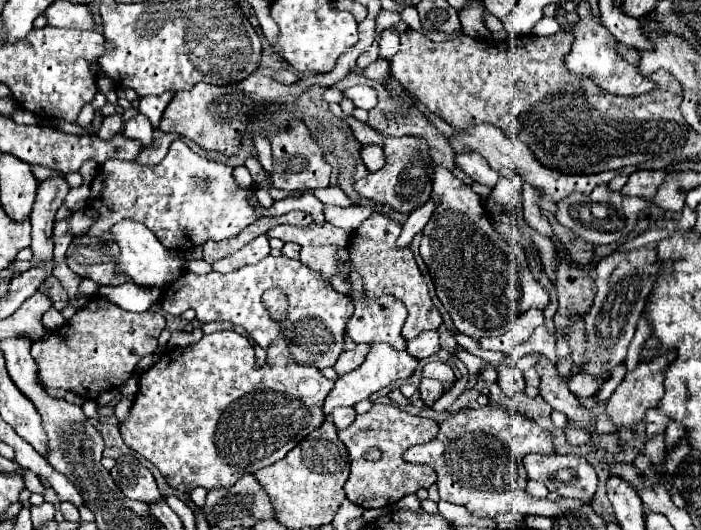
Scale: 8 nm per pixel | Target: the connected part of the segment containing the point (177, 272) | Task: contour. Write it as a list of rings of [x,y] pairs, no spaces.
[[[120,220],[120,224],[114,224],[110,228],[110,240],[120,246],[120,256],[116,260],[116,272],[126,276],[130,282],[138,286],[166,286],[186,272],[184,260],[170,256],[168,250],[160,244],[160,240],[142,222]]]

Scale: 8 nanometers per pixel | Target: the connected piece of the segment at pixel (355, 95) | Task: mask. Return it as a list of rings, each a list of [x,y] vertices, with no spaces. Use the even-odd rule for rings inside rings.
[[[352,86],[352,88],[346,88],[342,94],[344,98],[352,100],[356,108],[372,110],[376,106],[376,92],[370,86]]]

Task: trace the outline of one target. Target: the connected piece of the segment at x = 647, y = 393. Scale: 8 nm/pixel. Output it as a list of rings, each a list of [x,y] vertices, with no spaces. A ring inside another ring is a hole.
[[[660,356],[650,364],[638,364],[628,372],[624,382],[616,388],[606,402],[606,414],[614,420],[616,428],[632,426],[644,418],[644,412],[658,404],[664,396],[664,368],[674,356]]]

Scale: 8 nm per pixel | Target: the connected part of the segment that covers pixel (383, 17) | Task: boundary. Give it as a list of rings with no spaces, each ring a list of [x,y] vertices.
[[[382,10],[382,12],[380,12],[380,16],[378,16],[378,20],[376,20],[376,32],[380,32],[380,30],[384,30],[384,28],[392,26],[392,24],[394,24],[394,22],[398,22],[398,20],[400,20],[400,14],[398,14],[398,12]]]

